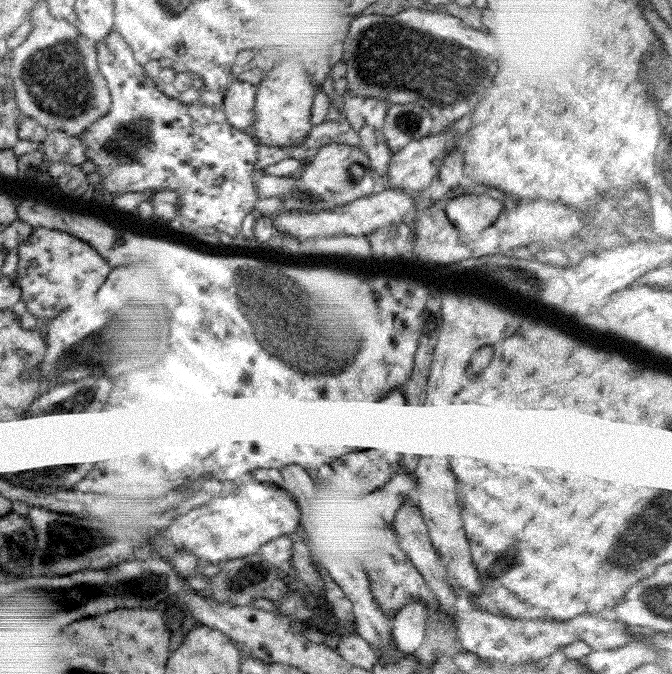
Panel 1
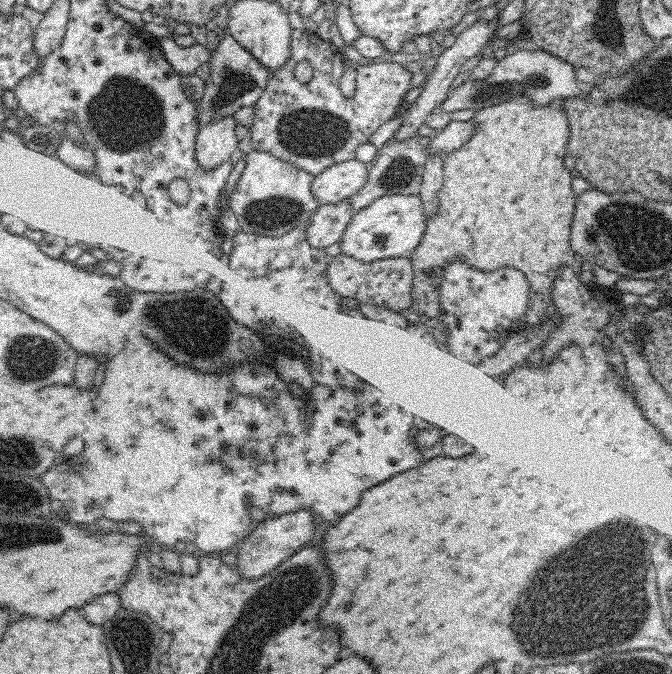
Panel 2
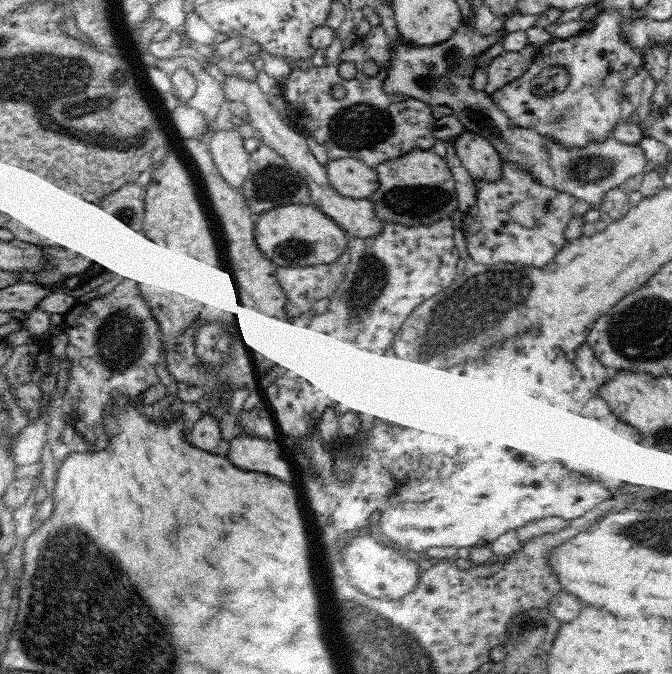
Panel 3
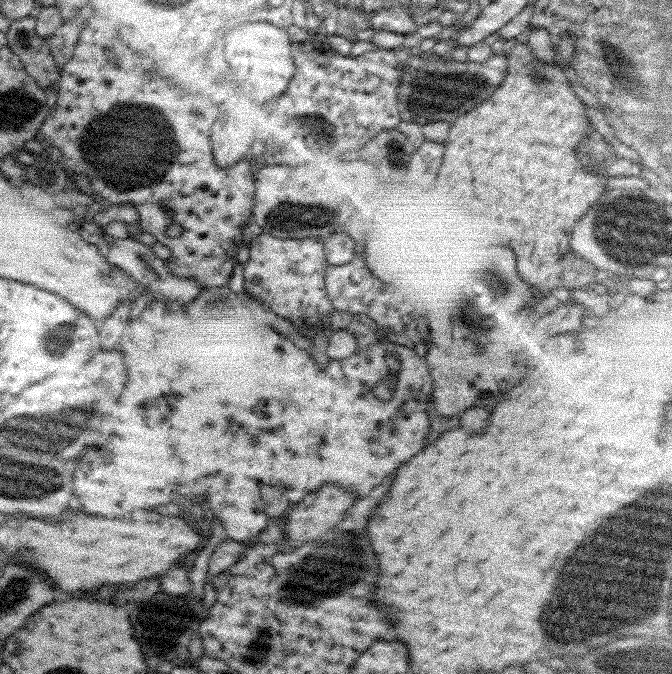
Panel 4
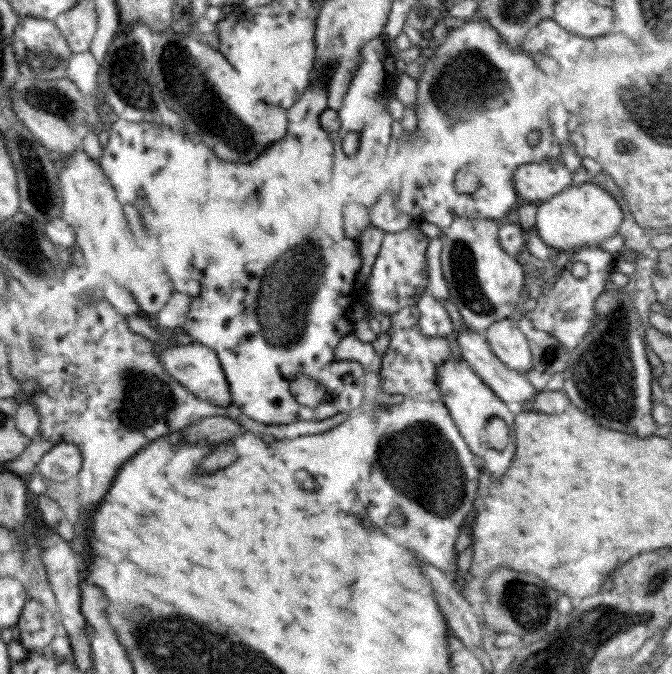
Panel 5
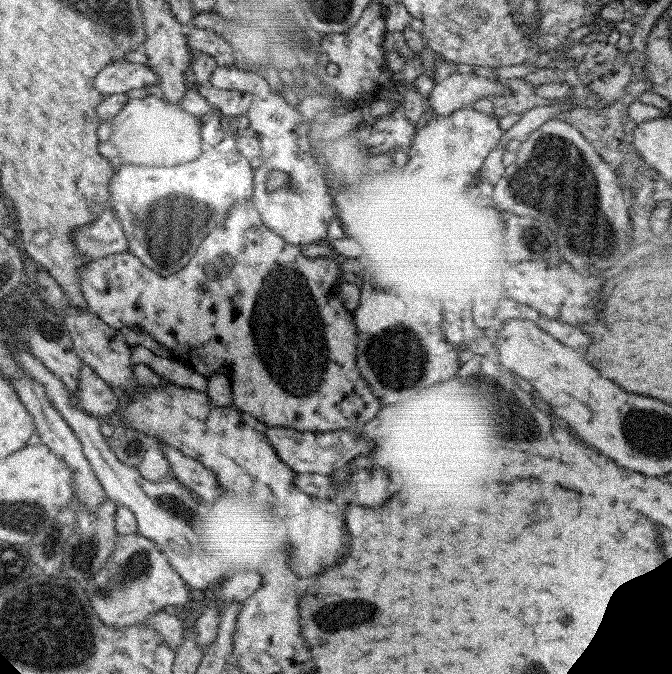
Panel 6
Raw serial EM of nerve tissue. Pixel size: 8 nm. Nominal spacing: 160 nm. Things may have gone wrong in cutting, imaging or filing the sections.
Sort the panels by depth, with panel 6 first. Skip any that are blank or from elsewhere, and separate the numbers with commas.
6, 1, 5, 4, 2, 3

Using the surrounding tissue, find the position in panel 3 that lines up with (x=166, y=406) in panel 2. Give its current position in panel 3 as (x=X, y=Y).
(x=498, y=371)

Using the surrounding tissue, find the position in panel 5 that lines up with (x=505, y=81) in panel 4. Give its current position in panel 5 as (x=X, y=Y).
(x=629, y=445)

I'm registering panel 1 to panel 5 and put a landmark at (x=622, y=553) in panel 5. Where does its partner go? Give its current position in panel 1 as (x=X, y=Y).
(x=611, y=118)

